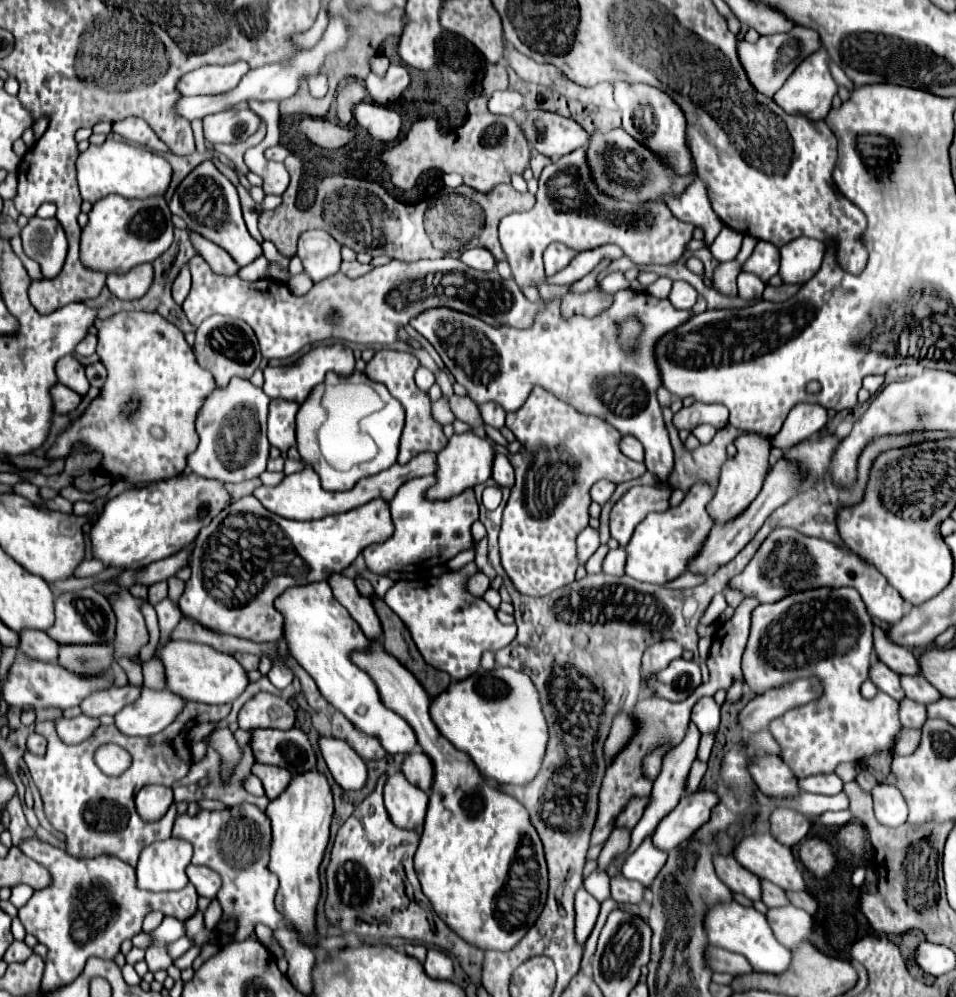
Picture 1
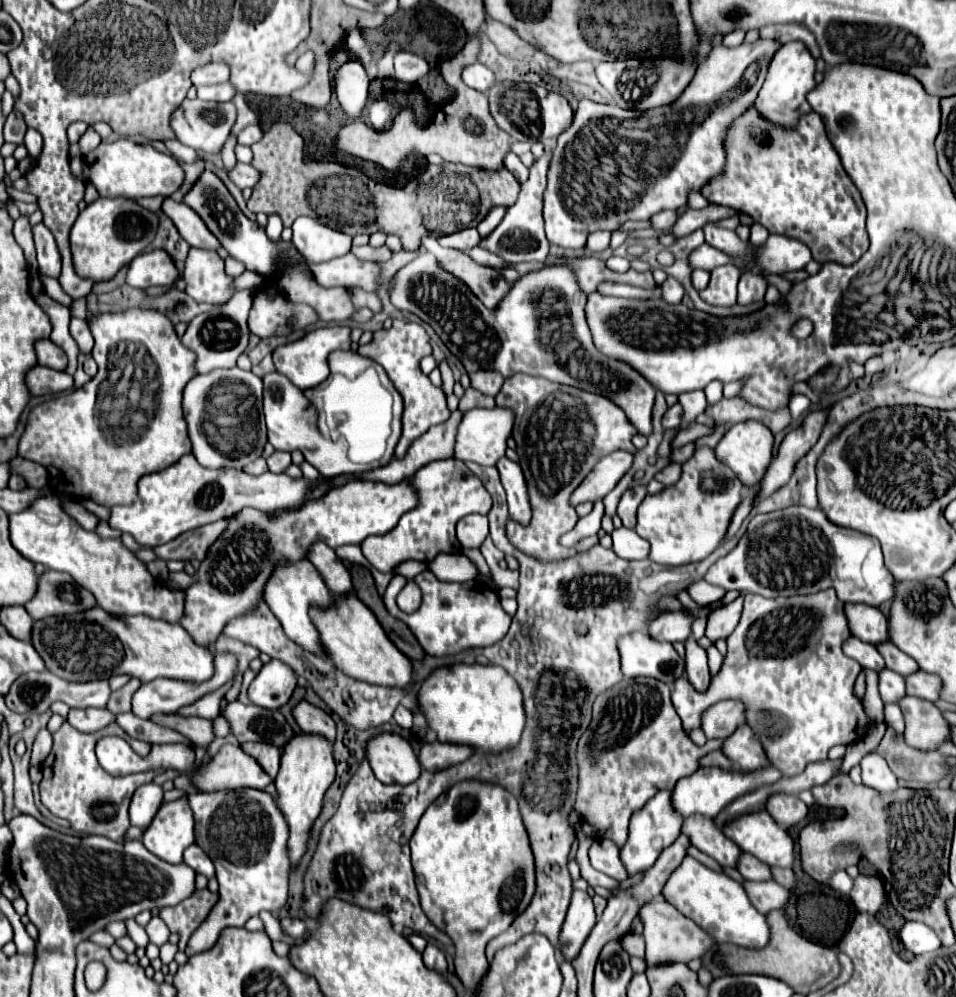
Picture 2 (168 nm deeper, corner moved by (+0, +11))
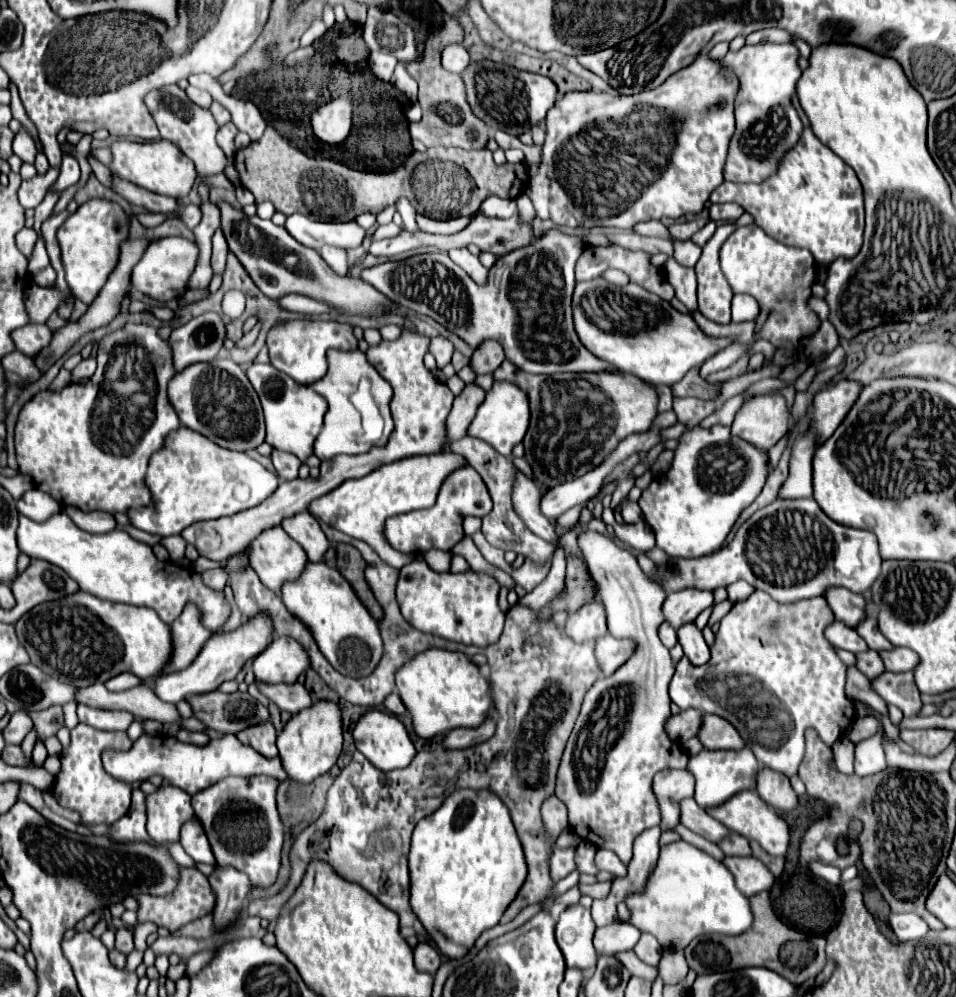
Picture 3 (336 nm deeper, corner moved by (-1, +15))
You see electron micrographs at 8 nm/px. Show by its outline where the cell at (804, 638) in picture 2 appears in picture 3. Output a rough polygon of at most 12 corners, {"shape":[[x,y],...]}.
{"shape":[[756,590],[670,698],[726,718],[762,766],[798,772],[804,730],[850,728],[822,596]]}

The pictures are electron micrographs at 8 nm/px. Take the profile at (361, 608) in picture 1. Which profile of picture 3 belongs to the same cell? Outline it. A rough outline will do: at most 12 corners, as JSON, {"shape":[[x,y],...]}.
{"shape":[[310,512],[284,520],[282,528],[320,562],[328,538]]}

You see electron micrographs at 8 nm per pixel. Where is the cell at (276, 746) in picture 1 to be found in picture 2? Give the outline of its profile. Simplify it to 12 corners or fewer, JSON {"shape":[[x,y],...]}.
{"shape":[[229,702],[231,734],[277,748],[295,736],[279,710]]}

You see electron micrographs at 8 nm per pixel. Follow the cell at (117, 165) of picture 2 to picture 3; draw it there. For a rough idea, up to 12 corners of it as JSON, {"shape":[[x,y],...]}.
{"shape":[[172,142],[112,144],[110,170],[184,198],[196,168]]}

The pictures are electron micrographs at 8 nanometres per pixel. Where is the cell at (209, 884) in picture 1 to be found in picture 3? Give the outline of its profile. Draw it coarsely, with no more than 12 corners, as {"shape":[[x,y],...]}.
{"shape":[[196,816],[180,830],[180,844],[192,860],[216,864]]}

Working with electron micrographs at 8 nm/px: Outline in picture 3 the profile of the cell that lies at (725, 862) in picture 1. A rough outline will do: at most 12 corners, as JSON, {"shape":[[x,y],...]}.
{"shape":[[694,798],[680,800],[680,822],[692,832],[720,842],[730,830]]}

